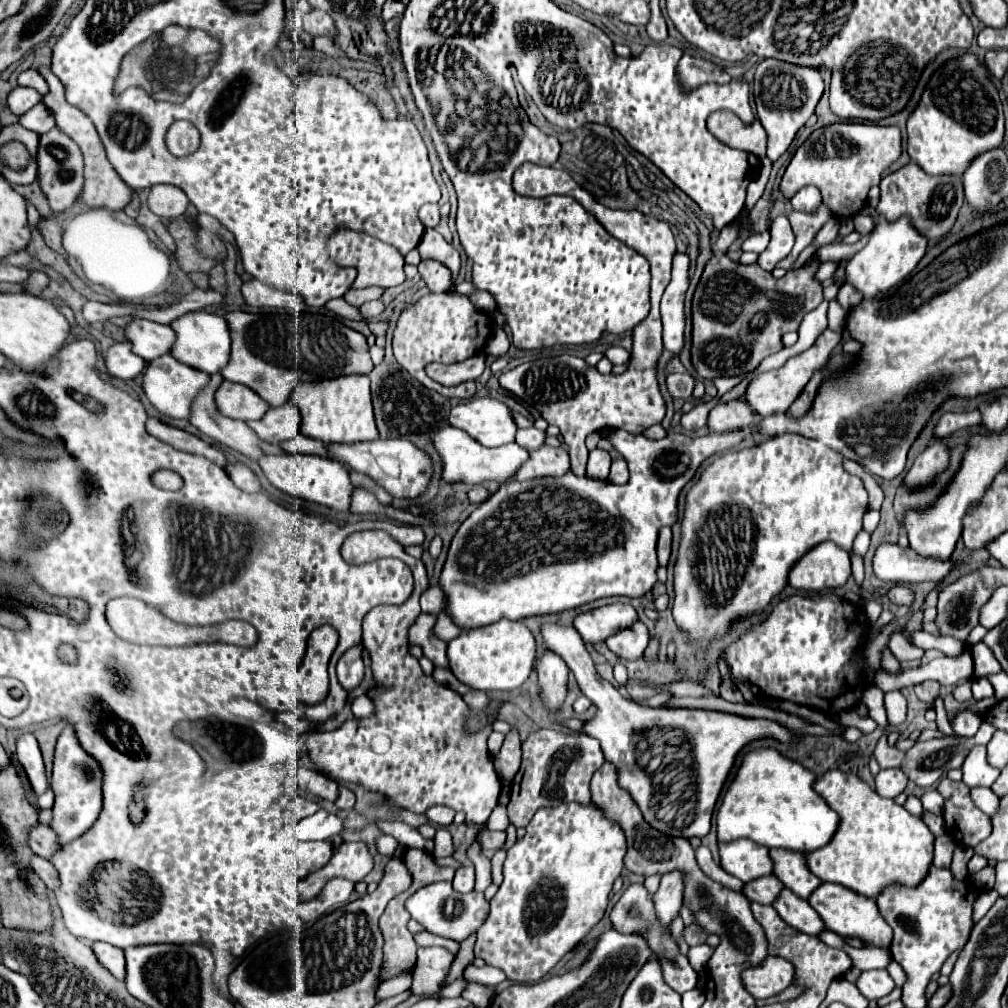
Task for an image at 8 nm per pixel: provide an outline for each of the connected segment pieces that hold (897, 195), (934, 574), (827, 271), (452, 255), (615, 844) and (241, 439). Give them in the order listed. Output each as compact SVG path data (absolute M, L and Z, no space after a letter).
M908 163L906 167L886 175L880 181L880 203L876 205L876 211L884 215L886 221L896 221L906 215L912 219L912 225L918 229L918 233L922 233L930 241L938 241L950 233L962 203L962 179L956 179L954 175L932 177L924 173L916 163Z
M880 543L876 553L874 553L874 573L880 581L886 583L922 583L922 581L942 581L948 577L948 573L954 569L952 561L936 561L936 559L926 559L920 557L912 547L900 547L898 543Z
M825 262L822 263L816 273L816 279L818 281L823 282L827 279L830 279L833 277L836 269L838 268L839 262Z
M426 228L417 246L422 260L434 259L446 265L452 273L452 285L448 293L456 291L456 277L460 271L460 255L458 251L447 242L435 229Z
M560 803L556 807L540 807L534 813L534 817L530 819L530 823L526 827L526 835L522 839L516 839L516 843L508 849L508 857L504 861L504 881L502 881L498 893L490 899L490 915L484 921L484 925L478 929L478 939L476 939L476 945L474 945L474 955L482 957L486 961L486 965L502 969L510 981L516 981L516 983L540 981L572 947L576 947L592 931L592 927L606 913L608 895L612 891L612 883L620 877L620 873L624 869L624 855L626 855L626 835L622 831L622 827L616 821L608 819L604 815L604 811L600 811L594 803L586 803L586 805L582 805L582 803Z
M212 375L212 383L208 385L208 391L204 391L204 395L200 395L200 399L196 401L190 423L198 427L202 433L206 433L208 437L212 437L214 441L246 455L252 461L258 461L264 455L260 449L262 443L260 437L244 421L222 417L216 411L214 393L220 383L222 383L222 375Z

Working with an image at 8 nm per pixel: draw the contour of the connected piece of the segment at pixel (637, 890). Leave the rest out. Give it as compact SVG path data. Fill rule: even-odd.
M632 883L610 911L612 927L624 935L646 935L646 941L660 963L660 951L680 951L672 935L658 921L652 895L640 883Z

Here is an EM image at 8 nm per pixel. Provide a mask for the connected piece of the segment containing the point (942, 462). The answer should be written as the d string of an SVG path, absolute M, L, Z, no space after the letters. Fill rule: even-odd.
M934 443L932 447L924 449L914 465L910 467L910 471L906 473L904 477L904 483L908 487L914 487L914 485L922 485L922 483L928 483L936 473L940 473L944 467L948 465L948 447L942 445L942 443Z

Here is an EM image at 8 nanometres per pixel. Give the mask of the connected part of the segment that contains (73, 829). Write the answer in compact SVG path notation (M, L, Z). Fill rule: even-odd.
M66 725L56 743L54 755L54 771L50 777L50 787L54 791L54 807L52 807L52 829L58 833L62 843L70 843L82 837L100 817L102 813L102 765L84 751L80 745L76 731L72 725Z

